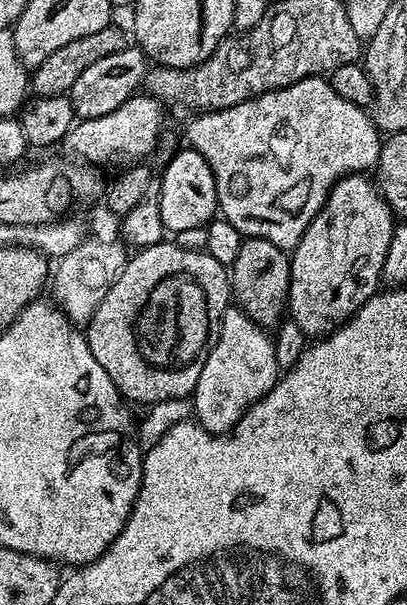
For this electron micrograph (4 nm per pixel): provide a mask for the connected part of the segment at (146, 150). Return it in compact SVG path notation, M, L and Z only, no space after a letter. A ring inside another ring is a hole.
M149 95L129 97L116 111L96 119L82 119L70 126L60 142L60 149L67 158L77 159L91 167L138 163L149 158L157 147L162 128L162 102Z

